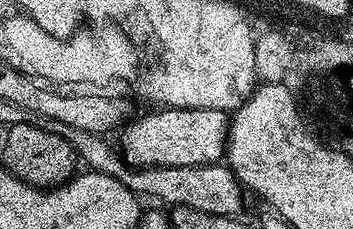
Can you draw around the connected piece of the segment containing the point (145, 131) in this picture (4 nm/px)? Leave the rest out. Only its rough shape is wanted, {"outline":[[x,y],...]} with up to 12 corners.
{"outline":[[159,107],[118,130],[132,167],[224,160],[229,114]]}

